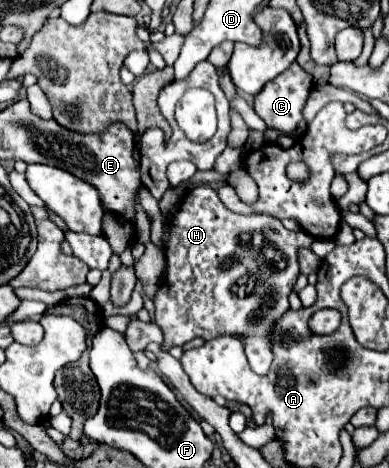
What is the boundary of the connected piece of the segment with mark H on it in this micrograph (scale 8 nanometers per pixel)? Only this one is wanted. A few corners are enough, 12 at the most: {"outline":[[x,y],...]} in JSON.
{"outline":[[200,184],[168,216],[162,350],[244,336],[256,374],[314,238]]}

